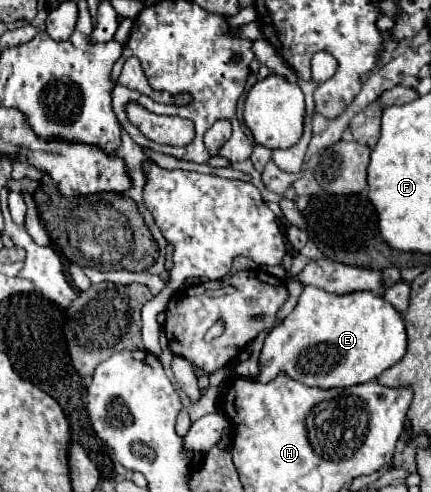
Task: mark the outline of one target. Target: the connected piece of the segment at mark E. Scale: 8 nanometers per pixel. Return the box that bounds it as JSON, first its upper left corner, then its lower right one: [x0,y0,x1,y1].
[257,285,407,387]

